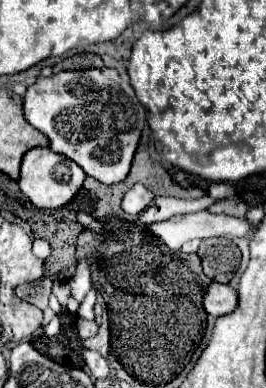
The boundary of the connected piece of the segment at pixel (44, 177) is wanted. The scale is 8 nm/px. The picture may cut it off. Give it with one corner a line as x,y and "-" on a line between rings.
33,148
23,156
19,188
37,208
63,208
75,200
81,192
85,172
69,158
53,152
51,148

